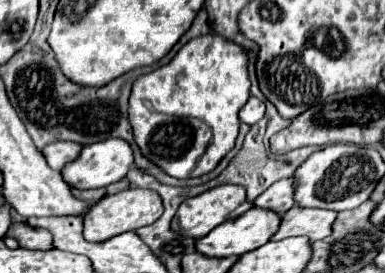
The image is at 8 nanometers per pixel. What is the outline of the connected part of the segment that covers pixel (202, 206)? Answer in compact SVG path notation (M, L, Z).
M222 184L222 186L216 186L212 190L206 190L198 196L194 196L194 198L188 198L178 208L176 216L172 218L172 226L174 226L174 230L178 230L178 234L186 234L186 236L192 236L192 238L204 238L218 224L222 224L226 220L234 220L250 208L252 208L252 202L246 200L246 188L244 186Z

